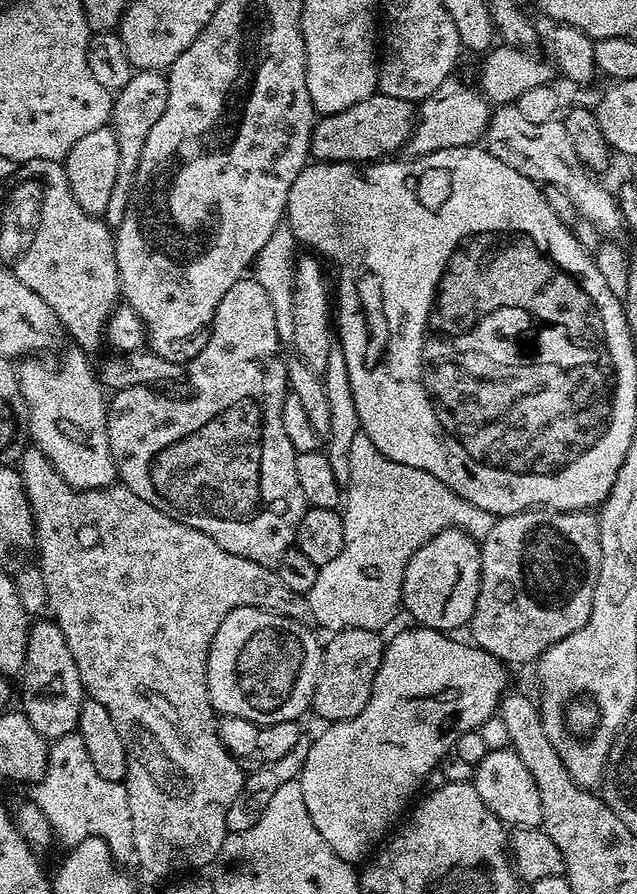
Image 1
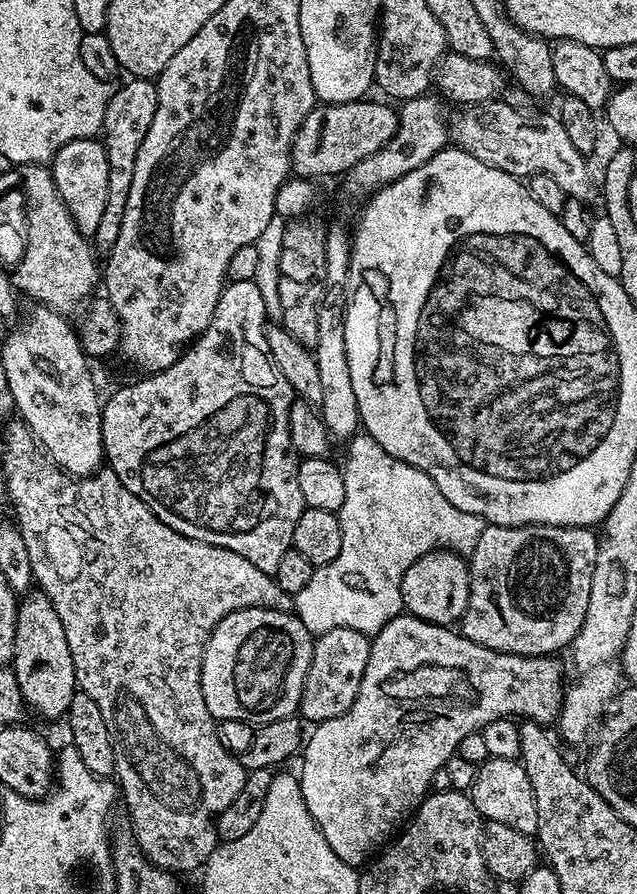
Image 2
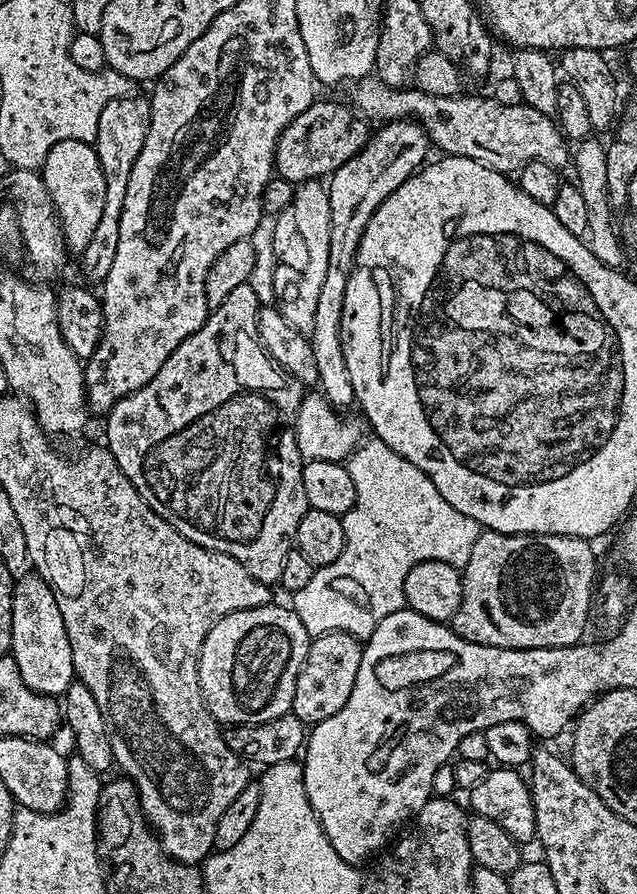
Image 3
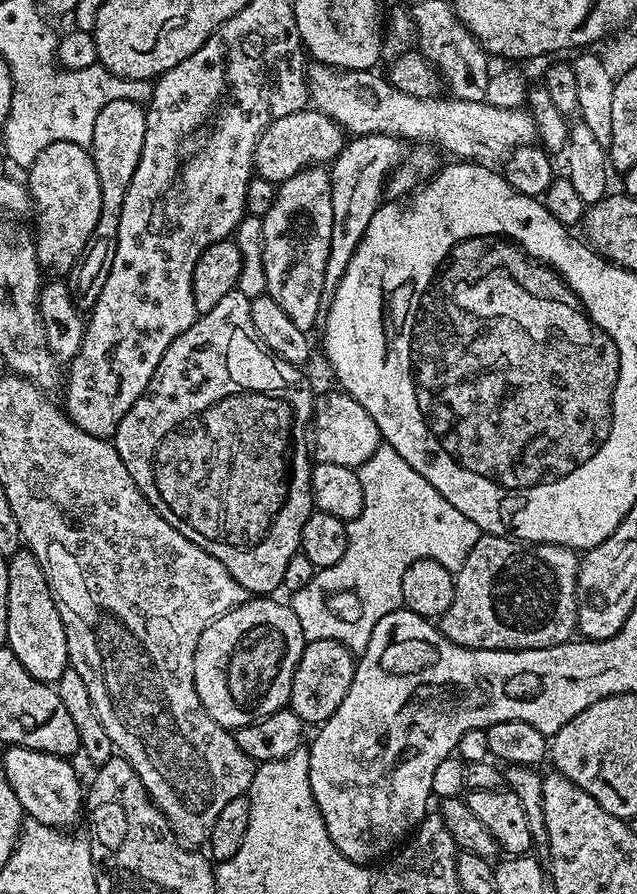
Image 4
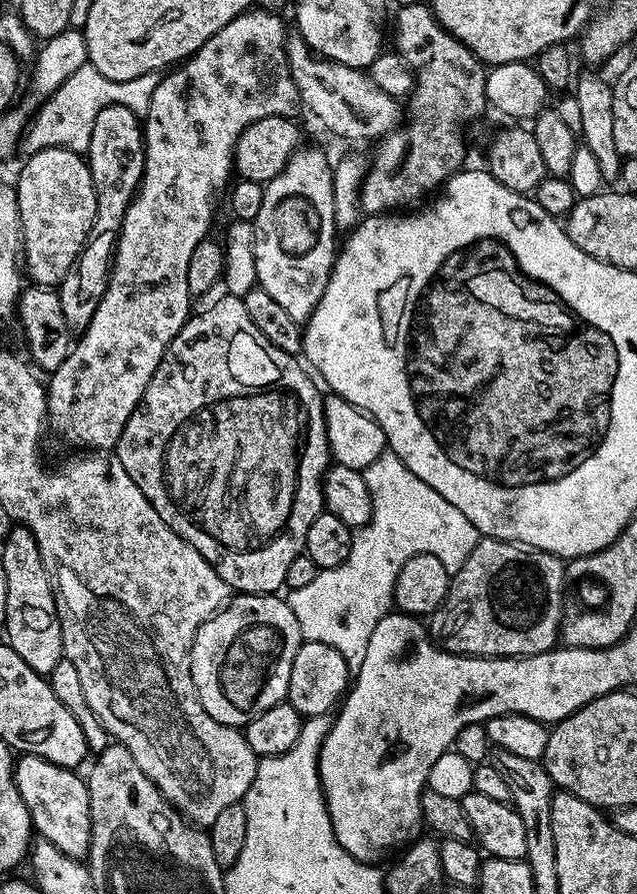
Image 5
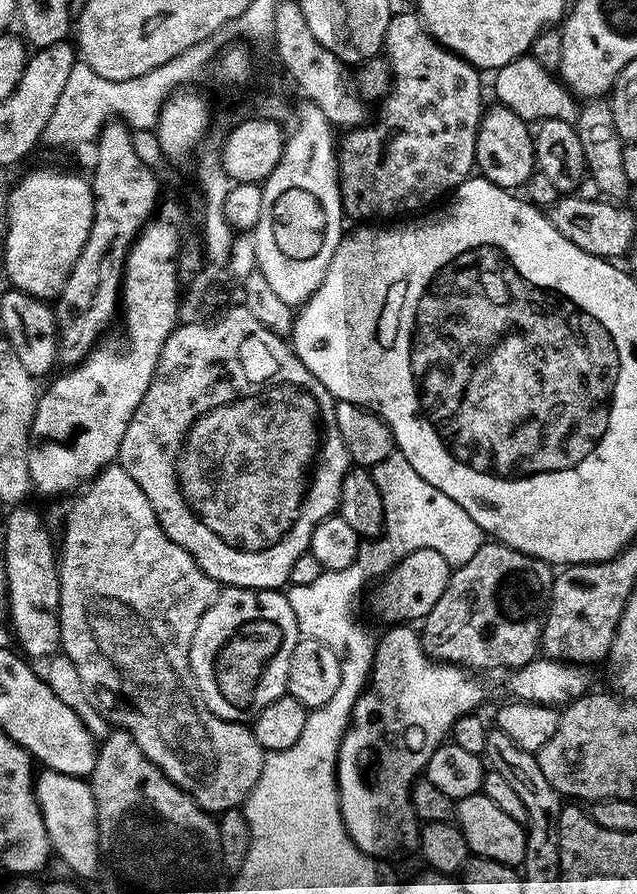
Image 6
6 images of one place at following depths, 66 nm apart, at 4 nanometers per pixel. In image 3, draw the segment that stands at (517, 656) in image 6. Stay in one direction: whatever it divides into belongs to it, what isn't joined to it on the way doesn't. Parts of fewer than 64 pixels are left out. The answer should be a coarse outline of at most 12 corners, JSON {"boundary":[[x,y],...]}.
{"boundary":[[481,531],[450,627],[499,648],[581,643],[596,556]]}

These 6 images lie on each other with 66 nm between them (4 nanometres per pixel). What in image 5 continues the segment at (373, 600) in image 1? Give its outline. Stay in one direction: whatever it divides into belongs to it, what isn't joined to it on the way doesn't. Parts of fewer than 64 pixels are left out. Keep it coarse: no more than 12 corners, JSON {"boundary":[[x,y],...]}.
{"boundary":[[391,450],[346,562],[286,596],[304,640],[352,674],[430,552],[455,574],[482,538]]}

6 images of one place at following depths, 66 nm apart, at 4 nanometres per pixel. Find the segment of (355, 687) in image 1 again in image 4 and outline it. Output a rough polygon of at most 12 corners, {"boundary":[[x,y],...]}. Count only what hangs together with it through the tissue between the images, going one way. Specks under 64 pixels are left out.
{"boundary":[[309,640],[288,704],[319,726],[342,706],[357,657],[337,640]]}

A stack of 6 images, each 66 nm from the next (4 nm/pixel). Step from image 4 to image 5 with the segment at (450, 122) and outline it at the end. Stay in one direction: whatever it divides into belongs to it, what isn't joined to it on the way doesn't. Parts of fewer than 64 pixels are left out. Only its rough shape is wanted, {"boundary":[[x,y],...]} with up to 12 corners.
{"boundary":[[284,49],[300,104],[334,135],[376,142],[400,127],[401,101],[367,71]]}

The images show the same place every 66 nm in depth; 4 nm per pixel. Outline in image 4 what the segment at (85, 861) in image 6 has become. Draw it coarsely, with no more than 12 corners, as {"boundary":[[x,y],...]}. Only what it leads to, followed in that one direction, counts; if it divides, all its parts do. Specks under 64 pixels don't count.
{"boundary":[[8,746],[25,817],[71,829],[86,804],[73,761]]}

